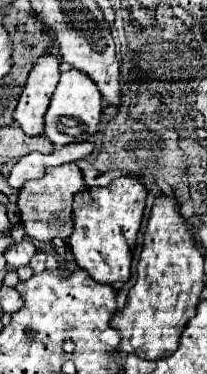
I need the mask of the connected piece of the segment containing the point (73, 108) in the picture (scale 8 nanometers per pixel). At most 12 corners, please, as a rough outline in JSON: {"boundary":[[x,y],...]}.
{"boundary":[[76,68],[60,74],[44,114],[52,144],[86,142],[102,96]]}

